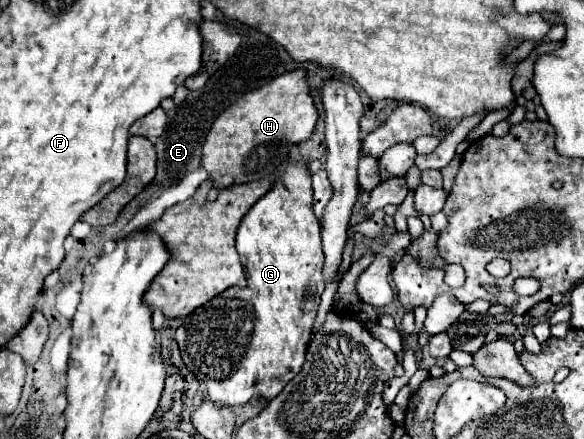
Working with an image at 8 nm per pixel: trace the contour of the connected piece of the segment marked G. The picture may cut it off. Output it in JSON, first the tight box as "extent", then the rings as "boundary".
{"extent":[176,161,324,405],"boundary":[[[308,161],[286,163],[272,191],[244,215],[236,249],[246,269],[248,285],[216,295],[182,319],[176,341],[186,367],[206,385],[218,405],[244,405],[254,395],[272,399],[296,377],[304,363],[306,343],[324,291],[320,221],[312,211]]]}

